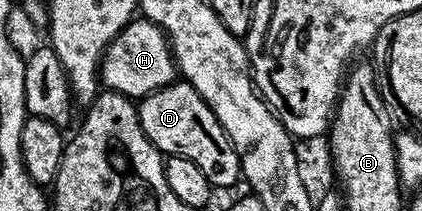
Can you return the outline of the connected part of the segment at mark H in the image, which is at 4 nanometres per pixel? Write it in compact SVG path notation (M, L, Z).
M134 19L105 46L99 66L99 81L106 90L122 93L130 99L140 99L154 89L173 84L178 73L165 32L153 21Z

